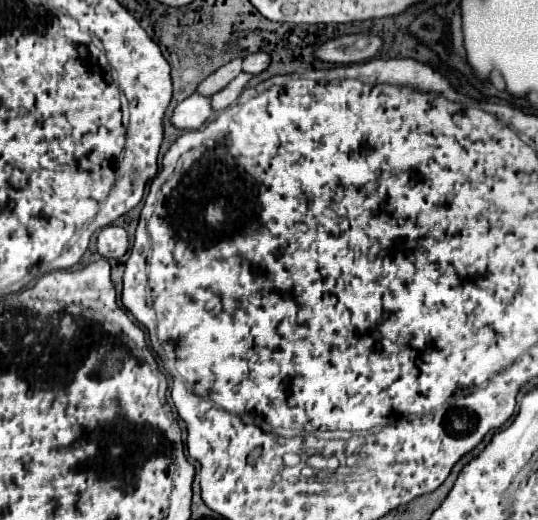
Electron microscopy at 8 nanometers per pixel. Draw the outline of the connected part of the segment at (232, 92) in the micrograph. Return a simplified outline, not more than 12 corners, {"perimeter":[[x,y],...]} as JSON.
{"perimeter":[[240,73],[210,97],[214,111],[230,107],[252,75]]}

